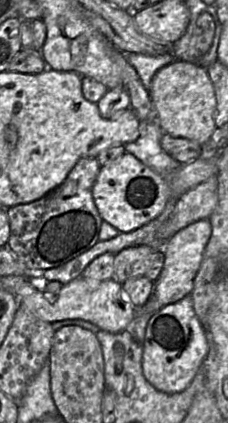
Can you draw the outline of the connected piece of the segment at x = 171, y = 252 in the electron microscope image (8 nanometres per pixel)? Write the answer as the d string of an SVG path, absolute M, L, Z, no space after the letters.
M209 219L197 221L177 232L159 251L165 255L165 263L148 302L137 308L137 313L155 313L162 307L190 295L200 268L205 247L210 239L212 226Z

